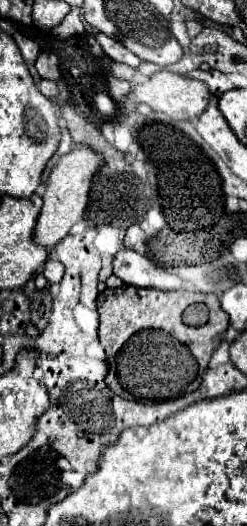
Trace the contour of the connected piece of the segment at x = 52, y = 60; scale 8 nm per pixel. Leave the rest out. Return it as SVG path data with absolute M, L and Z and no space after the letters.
M41 52L35 60L35 70L41 78L47 78L47 80L59 80L61 74L59 74L59 58L51 52Z

